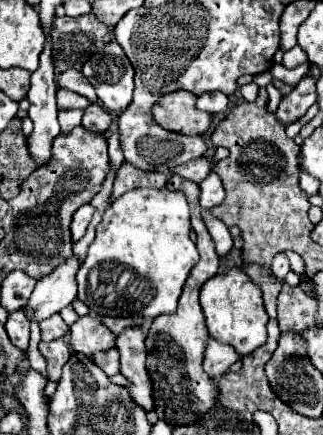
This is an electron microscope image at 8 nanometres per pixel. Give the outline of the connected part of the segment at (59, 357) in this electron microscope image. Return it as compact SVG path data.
M56 339L50 343L40 343L40 353L46 357L48 361L48 377L50 381L58 383L60 375L62 375L62 367L66 365L66 361L70 359L70 347L64 339Z

